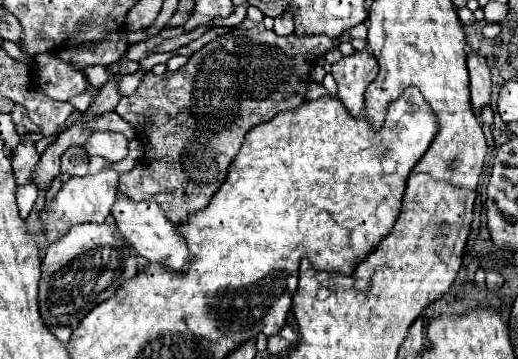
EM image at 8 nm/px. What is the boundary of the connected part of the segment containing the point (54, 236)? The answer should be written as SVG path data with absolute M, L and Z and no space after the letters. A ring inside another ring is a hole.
M103 169L99 175L85 175L85 177L71 177L67 183L63 183L61 191L53 197L53 199L47 199L41 213L39 213L39 221L43 223L43 235L47 237L49 243L57 243L73 225L79 225L79 223L103 223L111 211L111 205L115 203L117 199L117 179L119 179L119 173L113 171L113 169Z

